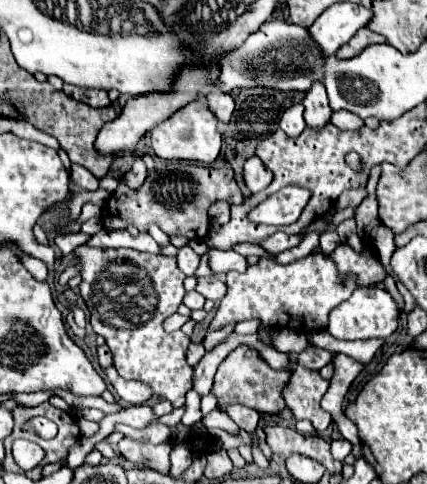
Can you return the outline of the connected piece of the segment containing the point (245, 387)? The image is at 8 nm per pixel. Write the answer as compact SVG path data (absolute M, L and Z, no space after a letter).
M237 346L221 364L215 374L213 394L219 398L219 410L225 410L229 404L245 404L249 408L255 408L259 412L279 412L285 408L281 388L285 386L285 380L291 374L287 370L273 370L255 348L251 346Z

